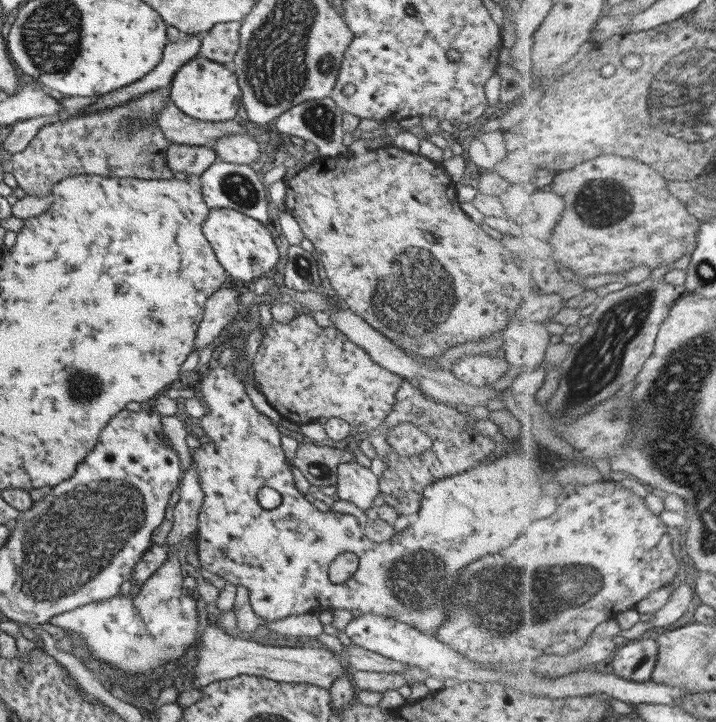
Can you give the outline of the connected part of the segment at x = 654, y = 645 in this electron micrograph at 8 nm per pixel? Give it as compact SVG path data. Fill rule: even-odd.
M635 639L627 642L622 649L619 646L618 653L613 660L613 670L629 681L650 682L658 663L658 654L658 639Z

